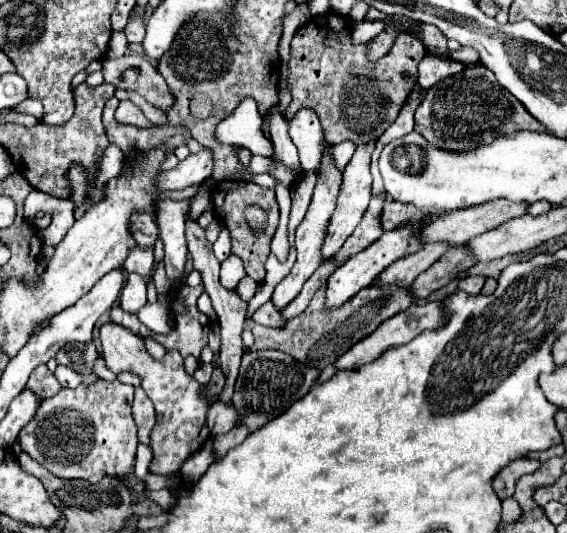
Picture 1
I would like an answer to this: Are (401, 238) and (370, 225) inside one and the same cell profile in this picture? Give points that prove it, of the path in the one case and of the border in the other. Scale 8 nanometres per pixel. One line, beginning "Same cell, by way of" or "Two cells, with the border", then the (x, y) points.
Two cells, with the border (339, 266), (347, 262), (352, 255), (369, 247), (385, 232)

